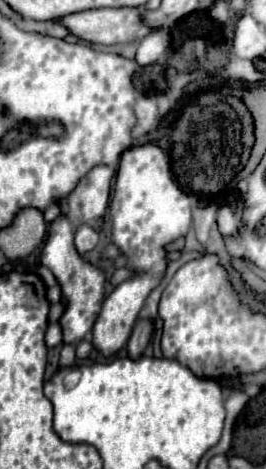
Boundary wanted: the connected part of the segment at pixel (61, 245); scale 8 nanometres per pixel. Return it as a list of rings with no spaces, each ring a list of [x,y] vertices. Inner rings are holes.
[[[59,214],[51,224],[49,224],[49,234],[41,252],[41,264],[47,266],[59,280],[61,290],[63,290],[63,302],[67,304],[65,314],[61,316],[61,326],[63,326],[63,342],[65,344],[79,344],[79,340],[83,340],[87,336],[87,332],[91,332],[95,318],[101,310],[101,302],[103,302],[103,294],[105,294],[105,276],[99,268],[85,264],[79,258],[79,252],[75,250],[73,238],[69,236],[69,228],[63,228],[63,222],[69,224],[67,214]]]

